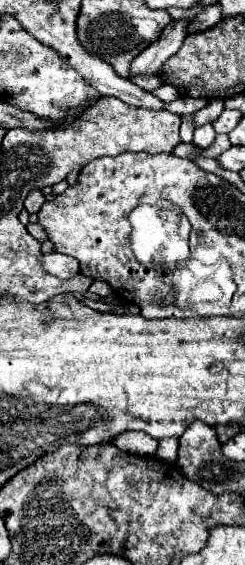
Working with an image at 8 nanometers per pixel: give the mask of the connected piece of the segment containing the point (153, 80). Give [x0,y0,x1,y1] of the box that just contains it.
[131,76,161,92]

